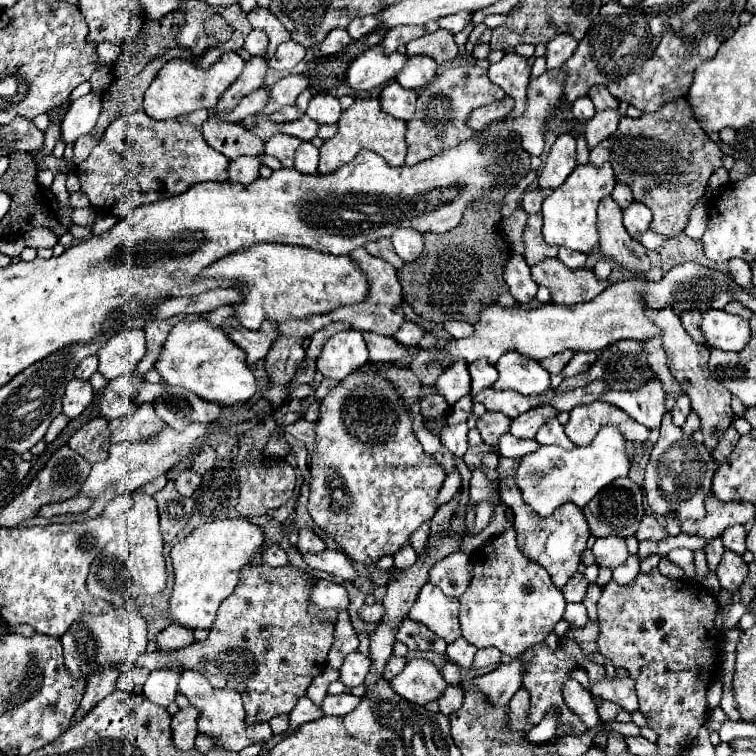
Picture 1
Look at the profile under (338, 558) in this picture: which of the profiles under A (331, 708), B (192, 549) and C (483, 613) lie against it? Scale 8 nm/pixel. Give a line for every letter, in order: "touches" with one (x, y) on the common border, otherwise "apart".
A: apart
B: apart
C: apart

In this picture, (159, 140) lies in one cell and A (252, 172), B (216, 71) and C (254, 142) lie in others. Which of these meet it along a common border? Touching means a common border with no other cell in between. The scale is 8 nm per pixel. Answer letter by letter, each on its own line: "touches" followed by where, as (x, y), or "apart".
A: touches (227, 171)
B: touches (176, 116)
C: touches (206, 142)

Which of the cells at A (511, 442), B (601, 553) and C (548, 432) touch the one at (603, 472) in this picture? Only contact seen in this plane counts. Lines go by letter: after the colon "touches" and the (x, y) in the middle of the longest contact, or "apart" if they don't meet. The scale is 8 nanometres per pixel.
A: touches (530, 452)
B: apart
C: touches (558, 446)

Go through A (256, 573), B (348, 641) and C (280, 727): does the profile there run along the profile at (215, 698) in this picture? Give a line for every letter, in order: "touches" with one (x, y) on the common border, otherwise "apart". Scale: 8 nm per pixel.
A: touches (233, 690)
B: apart
C: touches (271, 728)

